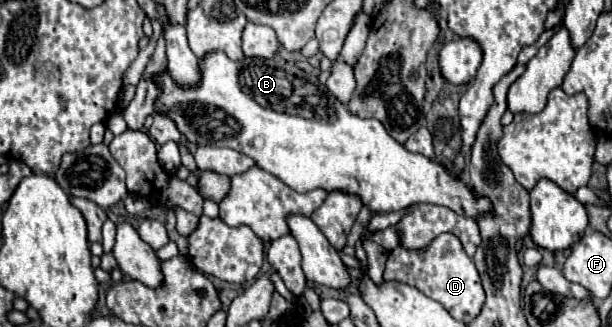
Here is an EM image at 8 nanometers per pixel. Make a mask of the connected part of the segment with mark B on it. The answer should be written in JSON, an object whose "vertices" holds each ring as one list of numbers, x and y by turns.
{"vertices":[[211,52,201,60,201,72,201,86,193,90,177,88,169,74,157,76,161,94,155,100,155,110,167,112,175,120,179,132,197,146,233,148,253,158,259,168,277,176,295,192,309,192,315,188,323,188,327,192,351,192,353,196,359,196,373,214,385,214,413,204,447,206,453,212,473,220,479,220,483,212,491,212,491,200,487,200,487,196,475,196,473,188,467,186,459,176,451,174,445,164,407,152,389,136,379,120,363,120,347,112,347,106,331,96,331,92,315,74,299,70,281,56,269,60,245,58,241,62,233,62,223,52]]}

